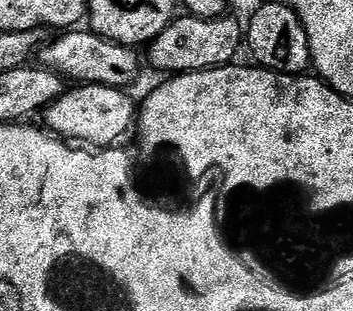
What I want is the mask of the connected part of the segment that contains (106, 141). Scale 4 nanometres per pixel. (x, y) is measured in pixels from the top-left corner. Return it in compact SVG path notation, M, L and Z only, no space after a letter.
M74 85L66 94L59 97L52 106L46 108L44 118L45 126L63 141L73 141L78 145L85 145L90 149L110 149L115 146L117 139L131 134L135 126L139 104L134 103L129 90L108 85Z

